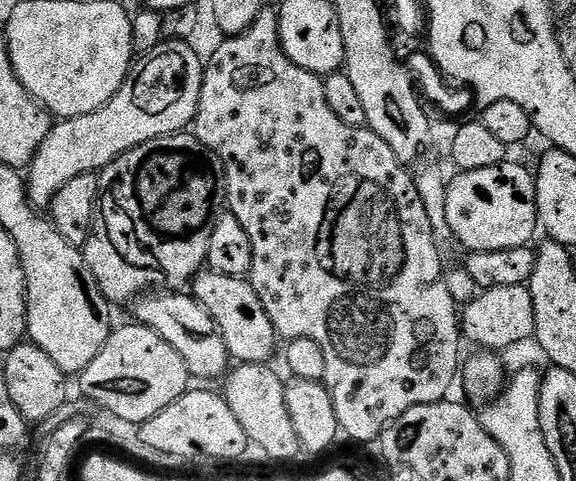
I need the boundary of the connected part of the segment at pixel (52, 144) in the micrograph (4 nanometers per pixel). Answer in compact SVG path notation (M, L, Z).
M164 39L156 48L150 49L143 56L144 64L141 67L140 64L133 66L132 70L128 72L126 81L118 89L118 93L114 93L114 97L110 97L110 101L106 101L106 105L102 105L102 109L98 109L94 113L86 113L82 117L60 119L53 126L52 132L46 137L46 141L42 141L36 156L26 168L28 200L33 207L47 208L51 204L52 198L58 193L58 189L62 189L62 185L74 181L74 177L99 173L104 170L106 165L110 165L118 157L122 157L122 153L151 139L157 139L163 135L175 135L193 126L204 80L204 63L196 56L192 45L191 42L179 39Z

